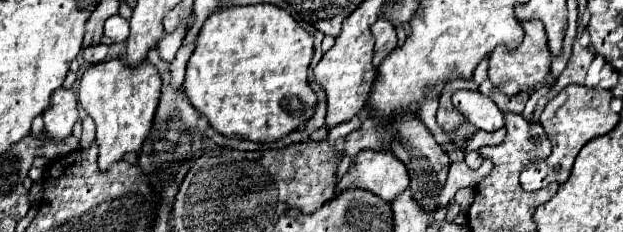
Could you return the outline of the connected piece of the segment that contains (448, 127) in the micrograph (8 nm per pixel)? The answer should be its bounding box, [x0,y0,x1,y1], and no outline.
[437,79,479,133]

